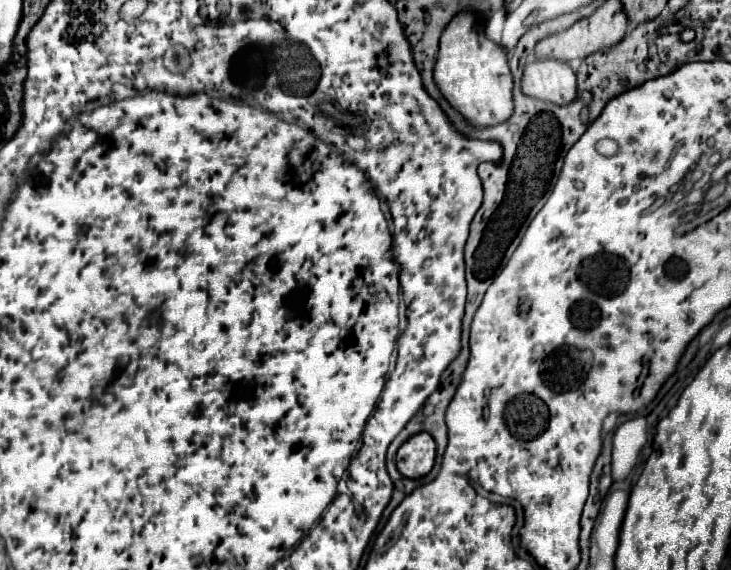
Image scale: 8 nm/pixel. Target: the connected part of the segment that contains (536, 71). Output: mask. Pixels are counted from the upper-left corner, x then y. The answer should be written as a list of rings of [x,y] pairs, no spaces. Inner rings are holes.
[[[535,58],[531,64],[527,64],[521,86],[527,96],[549,100],[555,104],[565,104],[577,98],[577,76],[573,68],[567,62],[557,62],[555,58]]]

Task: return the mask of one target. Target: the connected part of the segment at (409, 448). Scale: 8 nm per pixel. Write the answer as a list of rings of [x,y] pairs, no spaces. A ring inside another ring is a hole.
[[[427,432],[411,436],[397,450],[397,470],[405,478],[421,478],[431,472],[435,462],[435,440]]]

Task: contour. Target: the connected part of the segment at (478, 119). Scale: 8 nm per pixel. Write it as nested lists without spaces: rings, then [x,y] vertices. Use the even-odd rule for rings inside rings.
[[[471,10],[459,12],[441,34],[435,84],[473,126],[493,126],[513,114],[513,76],[507,64],[507,50],[485,36],[479,18]]]

